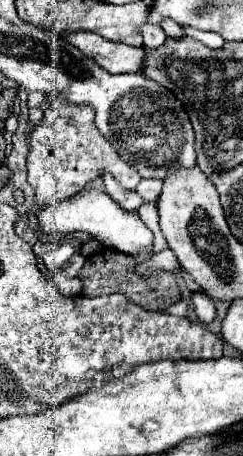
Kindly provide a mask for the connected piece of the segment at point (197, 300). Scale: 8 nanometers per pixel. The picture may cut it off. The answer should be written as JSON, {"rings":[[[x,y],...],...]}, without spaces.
{"rings":[[[194,292],[192,294],[192,306],[194,306],[194,312],[196,312],[196,318],[202,322],[202,324],[210,324],[216,320],[216,306],[210,298],[202,296],[200,292]]]}

